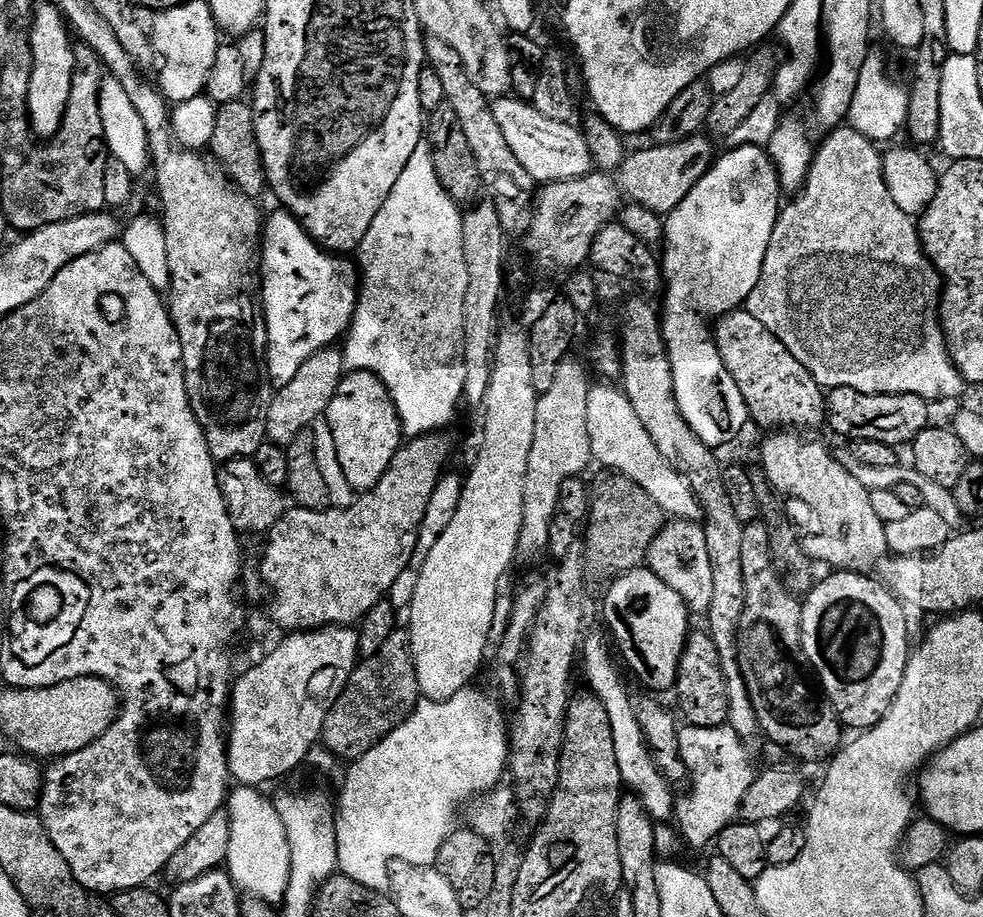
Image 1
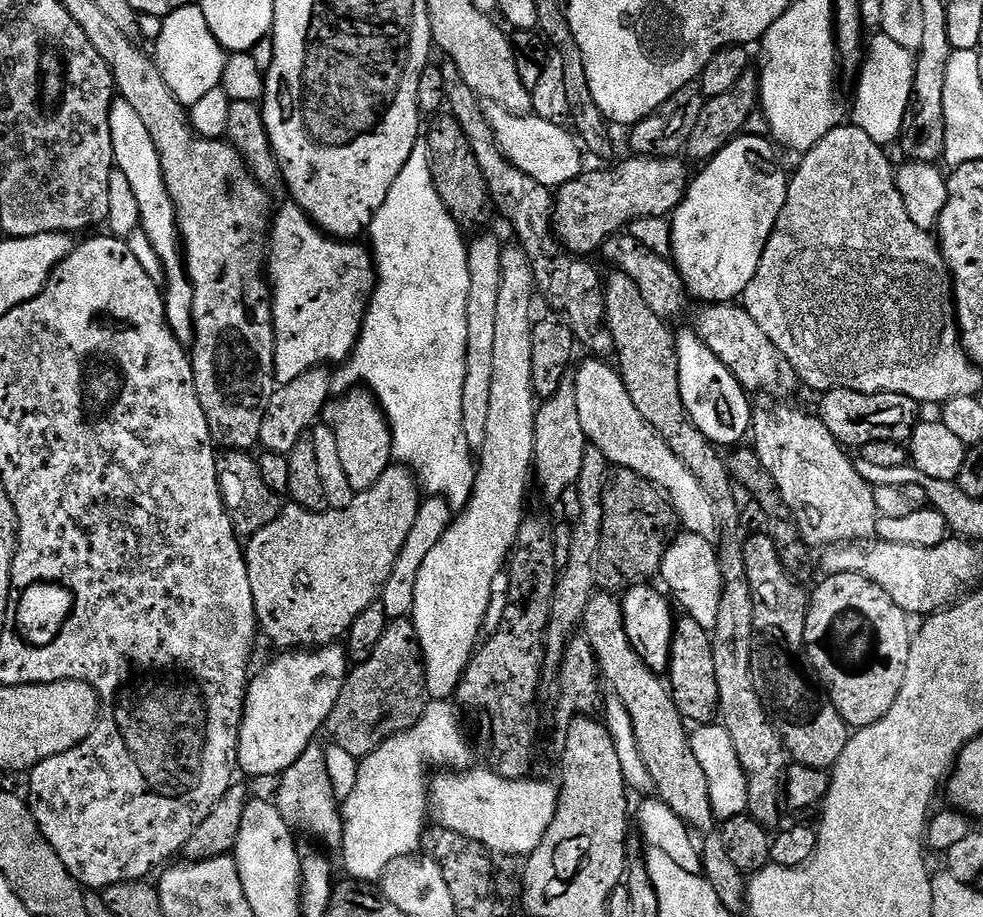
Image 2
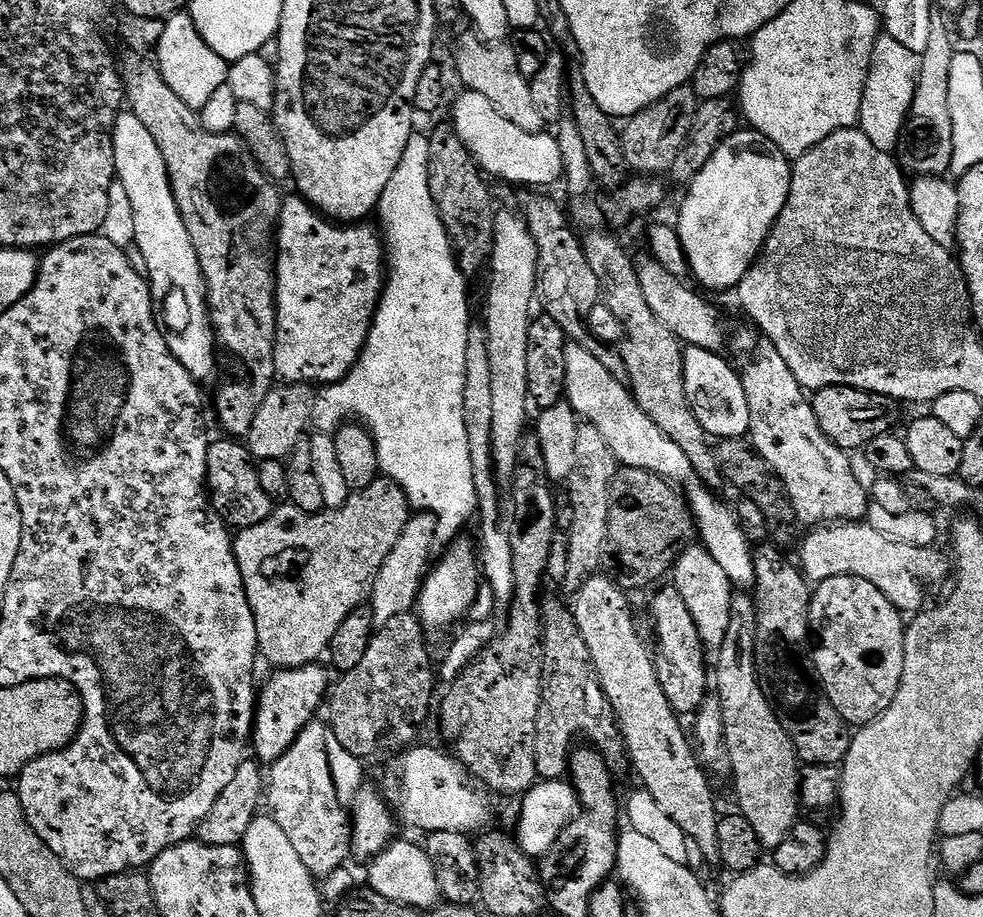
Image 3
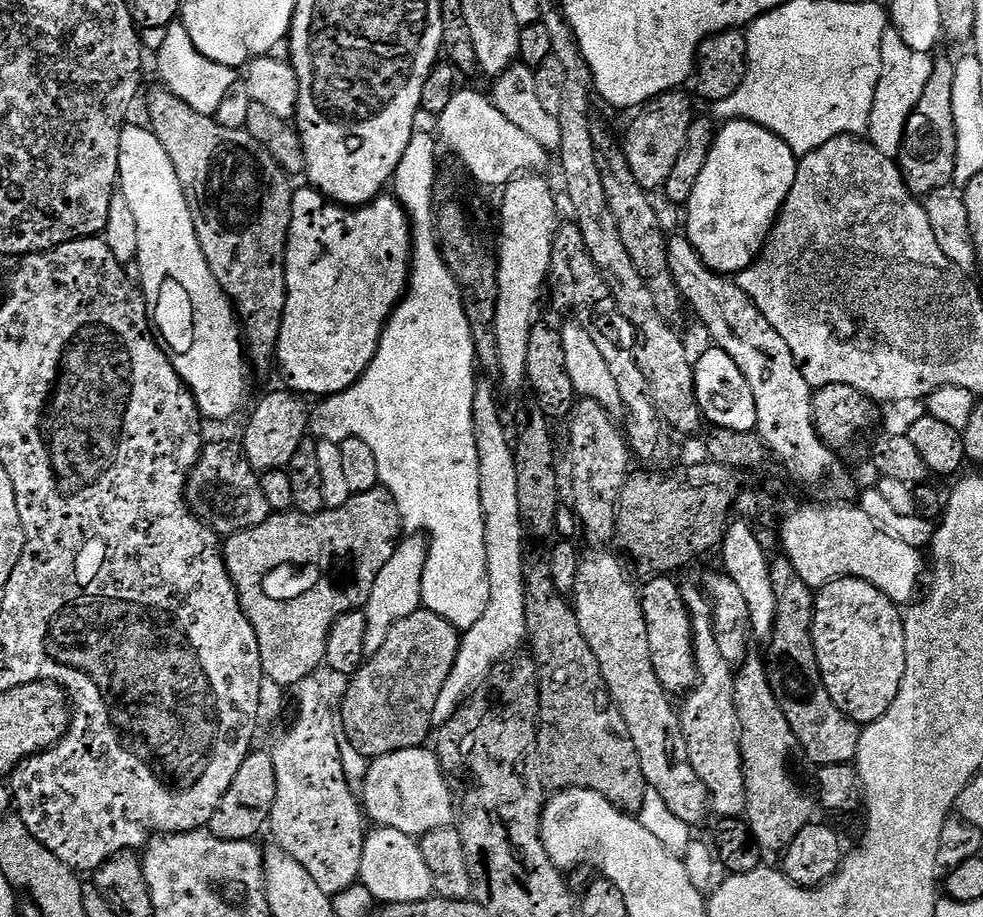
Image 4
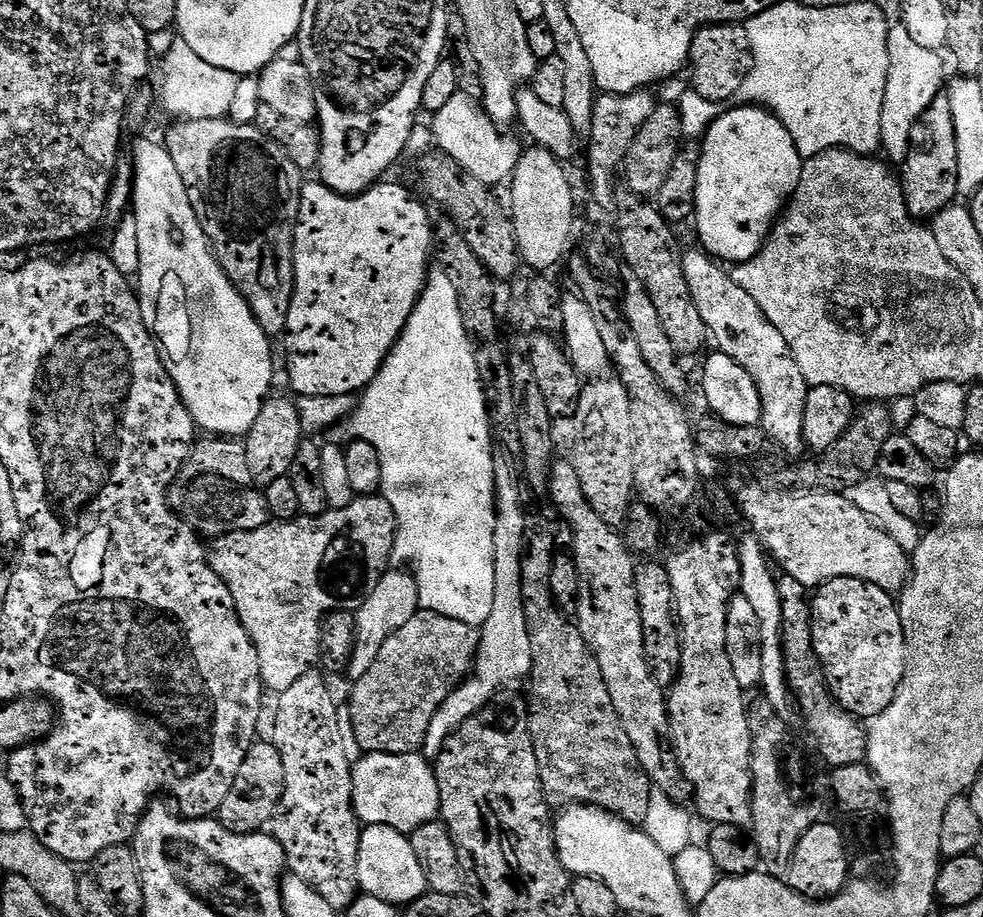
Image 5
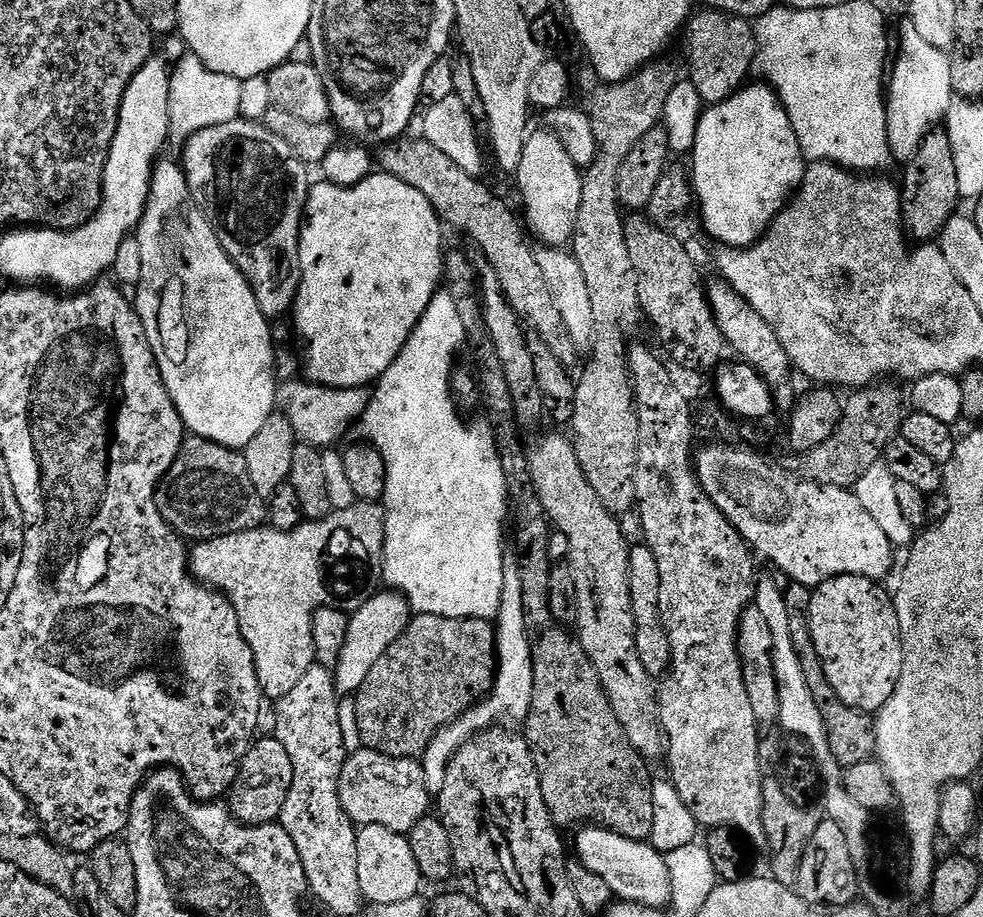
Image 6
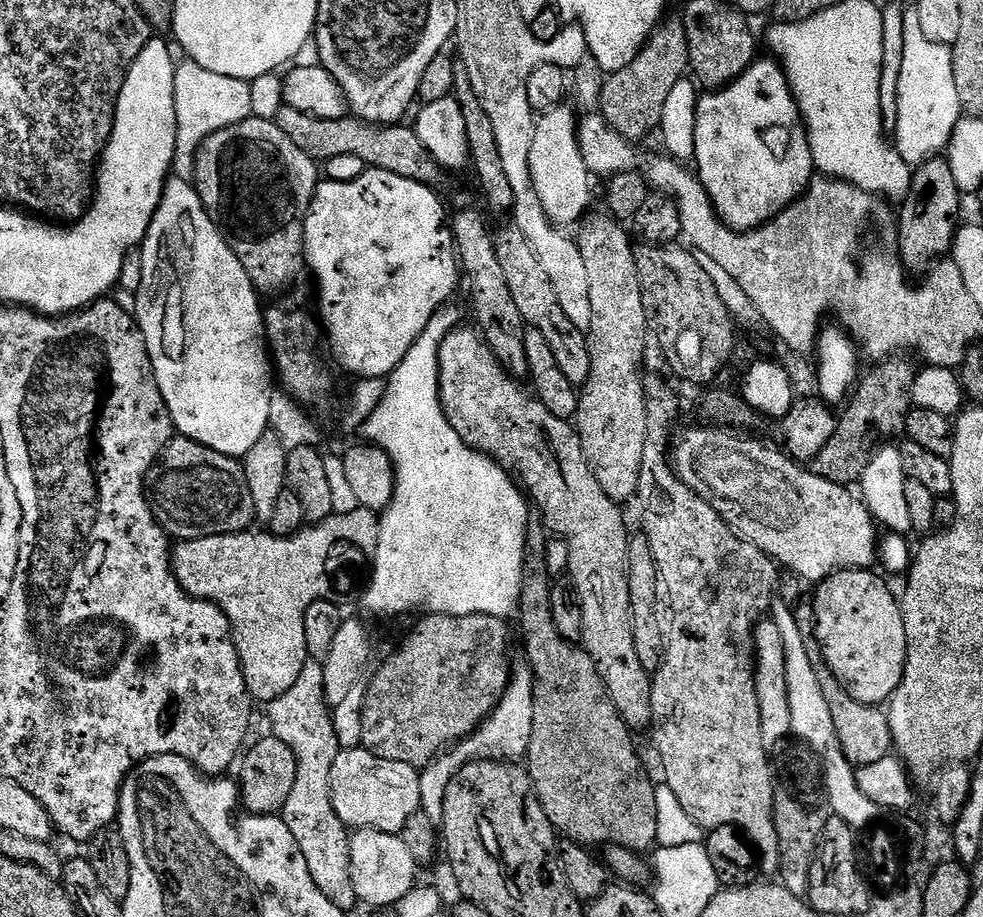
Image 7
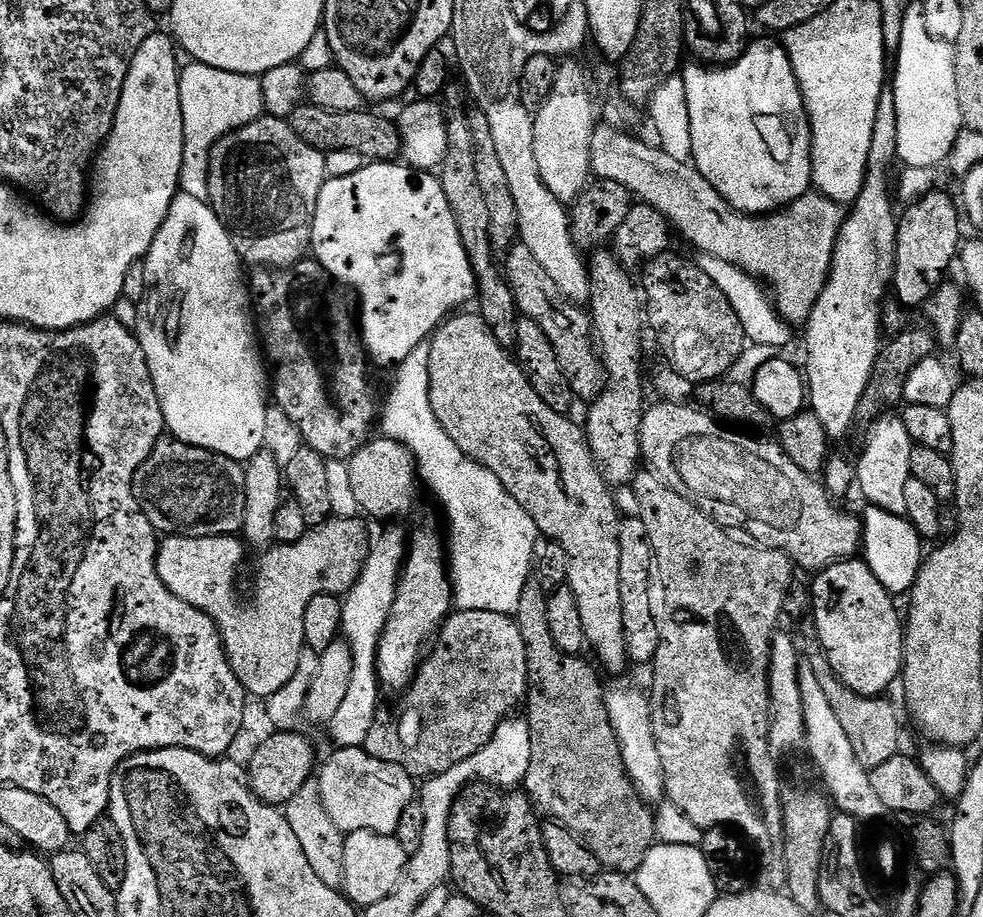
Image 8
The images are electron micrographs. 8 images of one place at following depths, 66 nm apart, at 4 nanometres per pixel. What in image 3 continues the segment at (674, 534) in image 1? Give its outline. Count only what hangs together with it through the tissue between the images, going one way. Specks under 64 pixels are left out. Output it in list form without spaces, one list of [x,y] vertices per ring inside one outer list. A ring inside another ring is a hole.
[[[688,546],[677,555],[670,573],[671,583],[682,594],[686,606],[690,609],[690,618],[698,626],[698,634],[702,638],[705,649],[718,650],[728,639],[730,618],[732,617],[732,597],[734,586],[730,578],[726,578],[726,570],[714,562],[714,558],[702,546]]]

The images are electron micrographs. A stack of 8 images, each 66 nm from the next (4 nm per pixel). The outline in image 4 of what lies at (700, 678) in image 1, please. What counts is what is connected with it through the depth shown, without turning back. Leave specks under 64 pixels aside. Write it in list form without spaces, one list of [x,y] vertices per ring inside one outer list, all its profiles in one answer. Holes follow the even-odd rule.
[[[671,575],[645,579],[643,581],[644,588],[642,584],[639,594],[642,614],[646,618],[646,638],[650,638],[650,662],[654,666],[654,674],[658,674],[658,682],[662,682],[665,692],[680,698],[691,692],[693,686],[696,685],[696,655],[694,654],[694,638],[692,637],[692,620],[688,616],[684,593],[681,585],[676,585],[672,579]]]

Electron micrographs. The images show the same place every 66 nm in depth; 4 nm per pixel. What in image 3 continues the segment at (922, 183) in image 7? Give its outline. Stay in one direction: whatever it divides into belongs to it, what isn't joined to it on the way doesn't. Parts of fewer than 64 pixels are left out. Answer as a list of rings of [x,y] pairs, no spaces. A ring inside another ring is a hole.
[[[933,15],[930,30],[930,46],[920,55],[920,77],[914,90],[914,102],[908,111],[908,121],[900,135],[895,155],[909,177],[943,177],[951,169],[954,158],[954,122],[950,122],[950,66],[958,48],[948,37],[945,17]]]

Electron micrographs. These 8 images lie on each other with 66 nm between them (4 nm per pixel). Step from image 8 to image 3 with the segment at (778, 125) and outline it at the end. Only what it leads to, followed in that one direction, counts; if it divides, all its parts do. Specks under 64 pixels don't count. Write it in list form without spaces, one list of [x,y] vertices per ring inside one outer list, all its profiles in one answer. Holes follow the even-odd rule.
[[[738,130],[718,146],[714,158],[687,185],[688,197],[680,208],[680,241],[686,250],[688,271],[696,275],[701,289],[724,292],[740,285],[768,241],[790,194],[792,164],[788,157],[760,132],[744,131]]]

